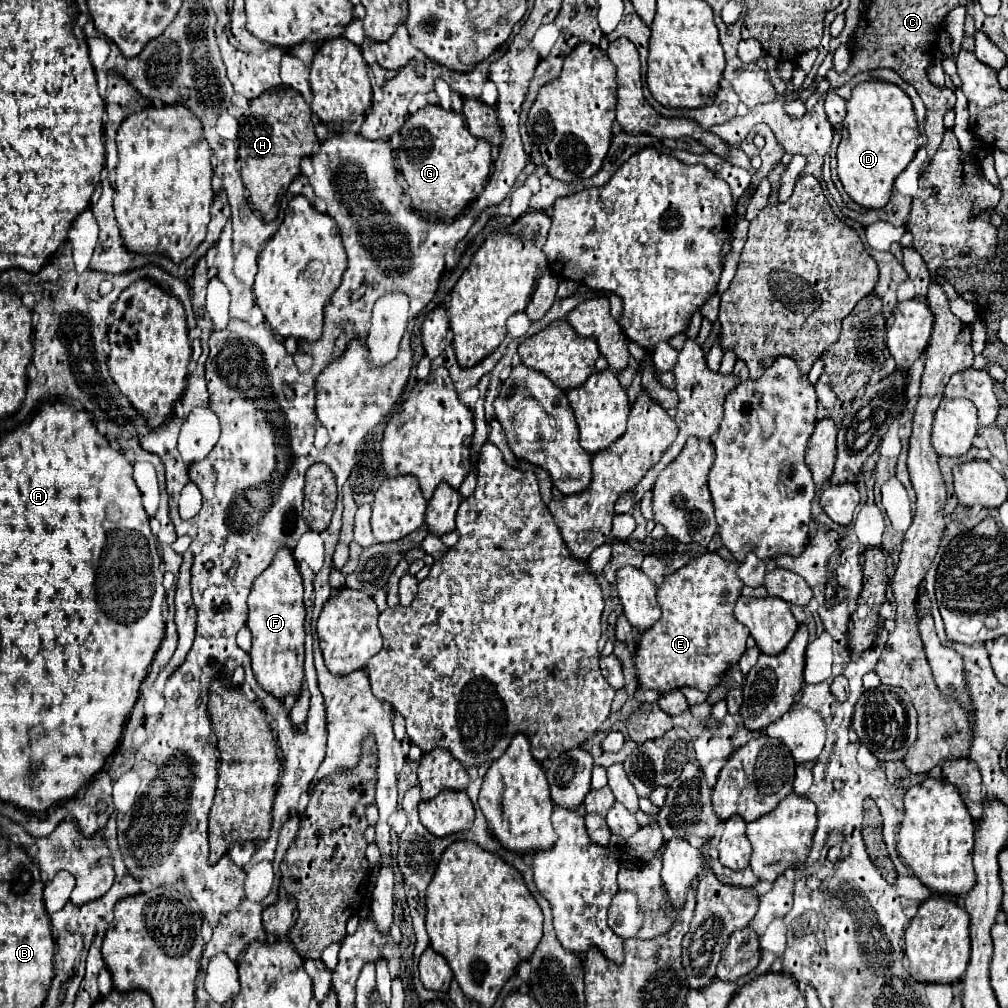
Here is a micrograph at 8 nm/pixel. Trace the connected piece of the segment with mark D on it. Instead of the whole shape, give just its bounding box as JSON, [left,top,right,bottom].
[837,82,919,208]

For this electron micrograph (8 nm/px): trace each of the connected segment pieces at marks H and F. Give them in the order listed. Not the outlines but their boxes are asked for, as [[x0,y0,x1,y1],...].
[[239,88,317,220],[247,546,305,698]]

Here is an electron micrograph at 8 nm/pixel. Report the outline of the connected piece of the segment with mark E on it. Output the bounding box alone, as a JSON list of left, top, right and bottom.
[633,552,749,692]

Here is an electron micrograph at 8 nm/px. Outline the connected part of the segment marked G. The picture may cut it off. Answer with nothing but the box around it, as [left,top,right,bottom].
[397,104,491,218]

